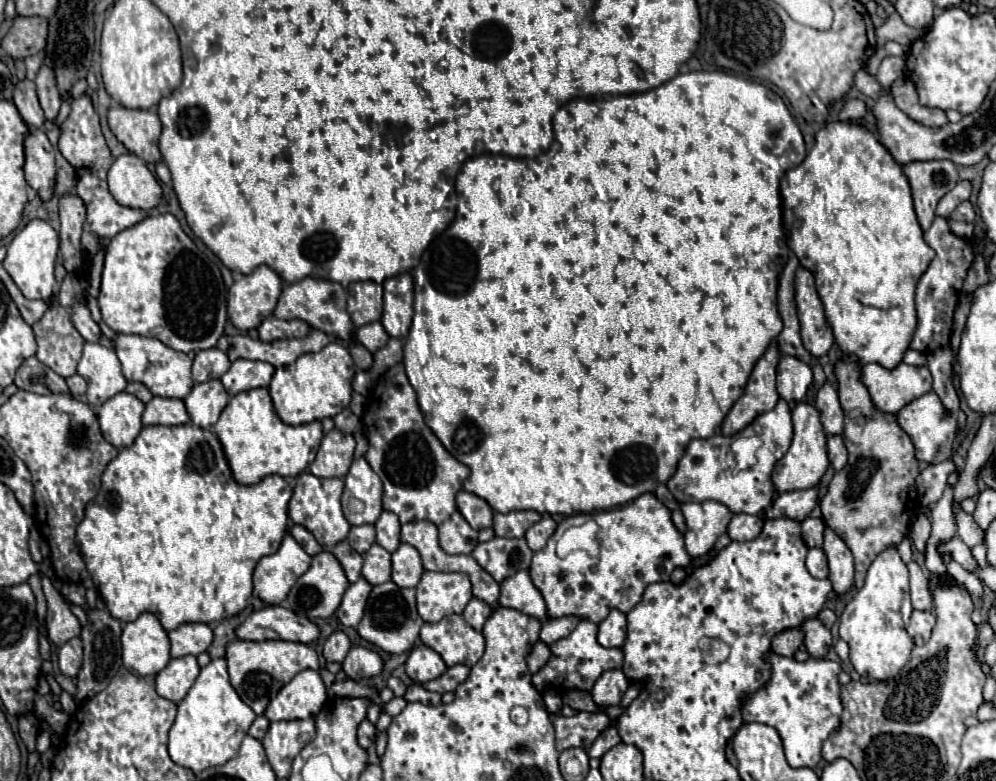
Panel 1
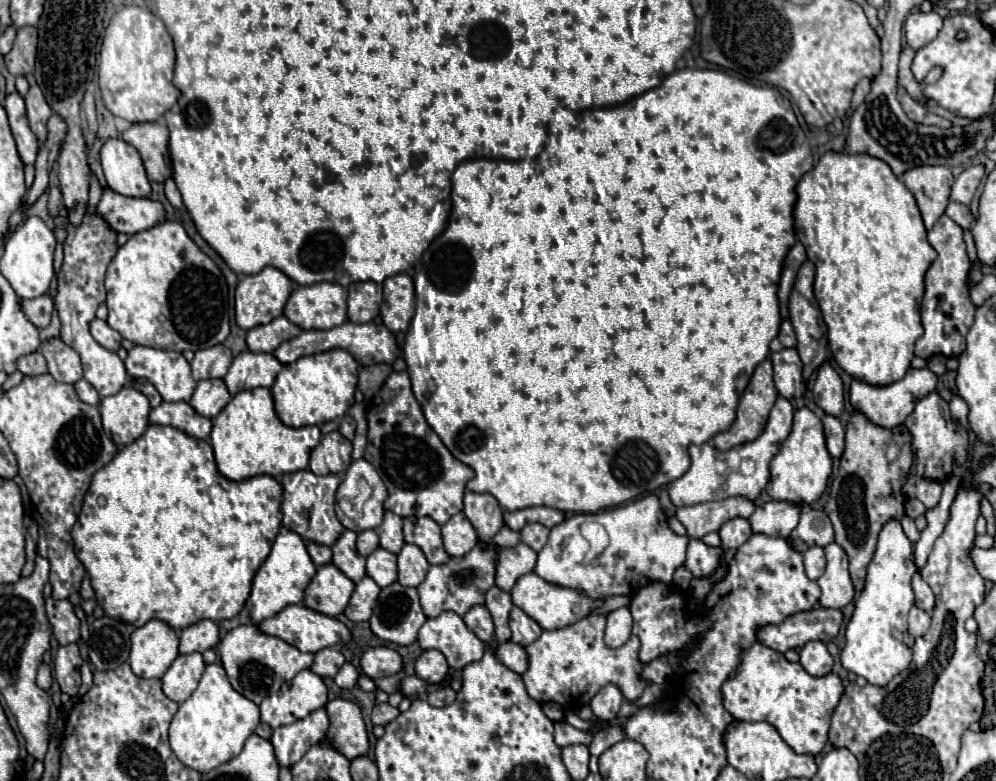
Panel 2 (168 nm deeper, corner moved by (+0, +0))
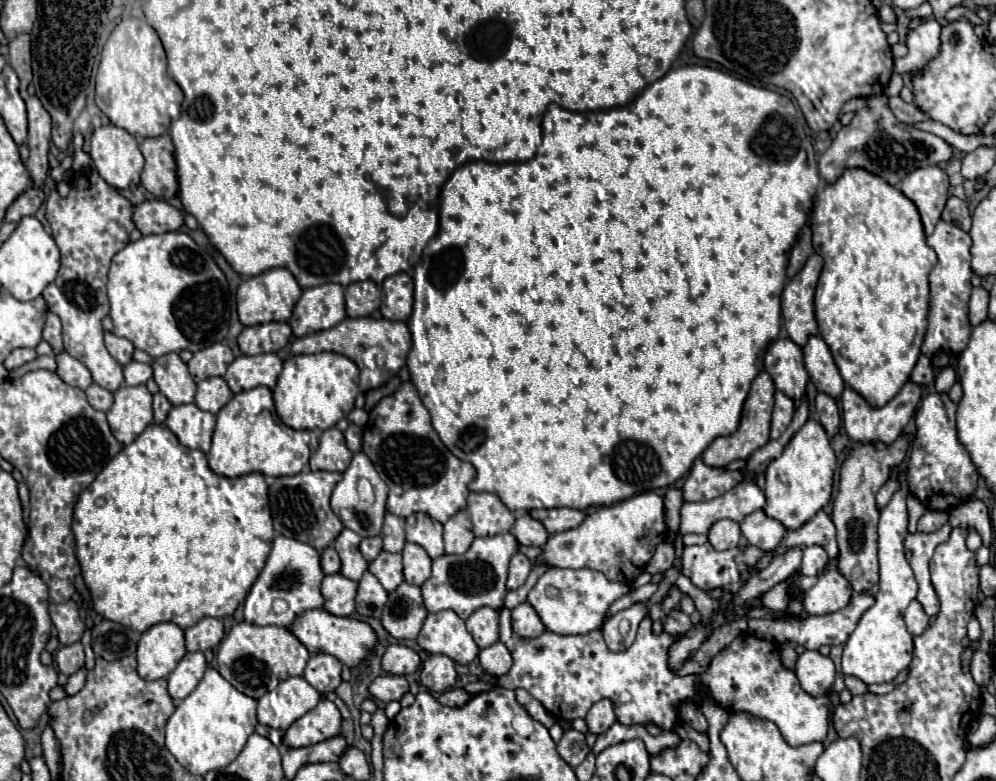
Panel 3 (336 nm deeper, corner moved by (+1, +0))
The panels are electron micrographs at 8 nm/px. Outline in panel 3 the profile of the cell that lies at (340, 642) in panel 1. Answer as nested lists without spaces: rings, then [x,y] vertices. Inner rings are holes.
[[[315,654],[307,662],[303,678],[321,694],[327,694],[341,684],[341,668],[343,664],[331,654]]]

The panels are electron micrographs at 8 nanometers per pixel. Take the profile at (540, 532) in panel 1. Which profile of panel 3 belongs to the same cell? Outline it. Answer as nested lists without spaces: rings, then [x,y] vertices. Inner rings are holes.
[[[521,514],[517,518],[517,522],[515,522],[511,532],[513,532],[513,536],[517,538],[519,544],[533,546],[533,548],[541,548],[549,538],[549,532],[545,530],[545,526],[539,520],[533,520],[527,514]]]

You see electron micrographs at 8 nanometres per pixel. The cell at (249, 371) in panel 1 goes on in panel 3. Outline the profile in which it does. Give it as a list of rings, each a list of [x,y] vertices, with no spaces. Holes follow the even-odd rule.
[[[277,354],[239,356],[227,368],[225,382],[229,384],[233,394],[239,394],[243,390],[251,390],[257,386],[267,386],[273,390],[277,384],[281,366],[283,362]]]

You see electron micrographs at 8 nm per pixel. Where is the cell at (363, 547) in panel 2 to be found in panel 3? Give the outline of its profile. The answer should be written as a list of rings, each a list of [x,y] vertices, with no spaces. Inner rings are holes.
[[[371,536],[371,538],[363,538],[361,542],[361,554],[367,562],[375,560],[377,554],[381,552],[381,538],[379,536]]]

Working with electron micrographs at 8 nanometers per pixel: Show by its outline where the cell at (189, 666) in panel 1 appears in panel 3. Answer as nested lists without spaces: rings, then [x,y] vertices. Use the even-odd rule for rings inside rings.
[[[193,652],[185,654],[183,660],[177,664],[177,668],[169,674],[167,690],[175,702],[187,698],[203,678],[203,672],[207,668],[203,652]]]

